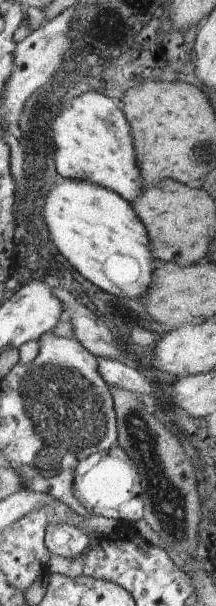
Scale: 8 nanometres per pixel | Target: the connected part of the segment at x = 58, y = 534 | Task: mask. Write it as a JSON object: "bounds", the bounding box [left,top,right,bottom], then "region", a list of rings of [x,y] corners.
{"bounds":[46,524,93,558],"region":[[[48,524],[46,528],[46,544],[53,554],[64,558],[83,557],[93,545],[86,531],[74,524]]]}

